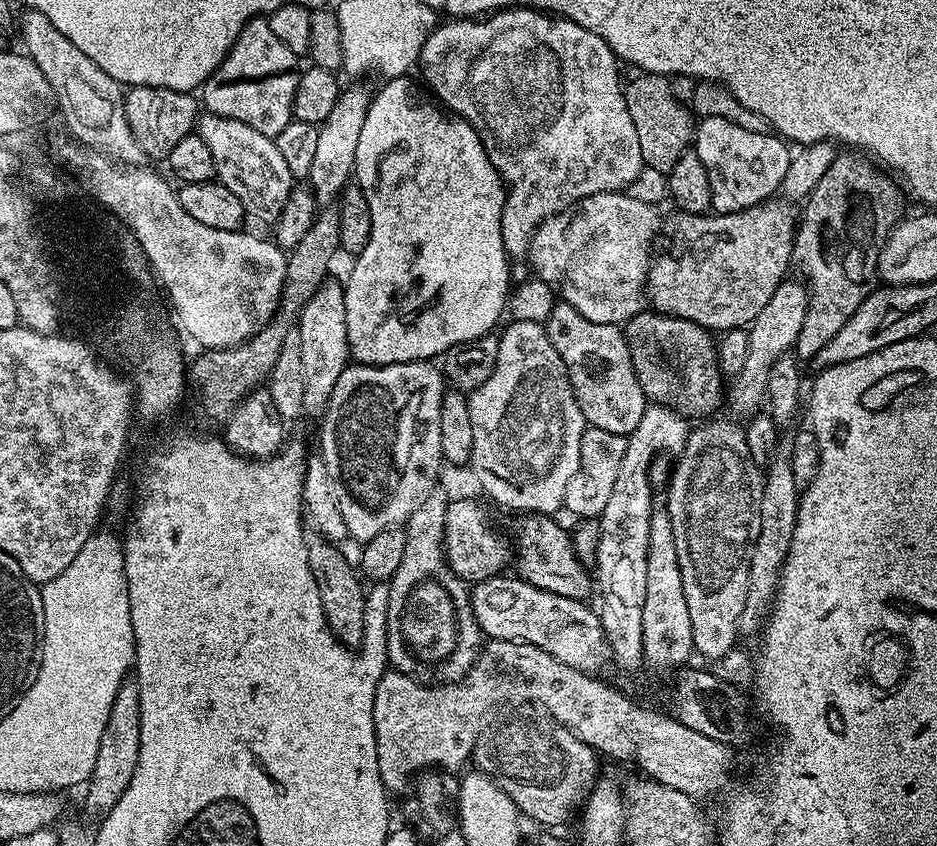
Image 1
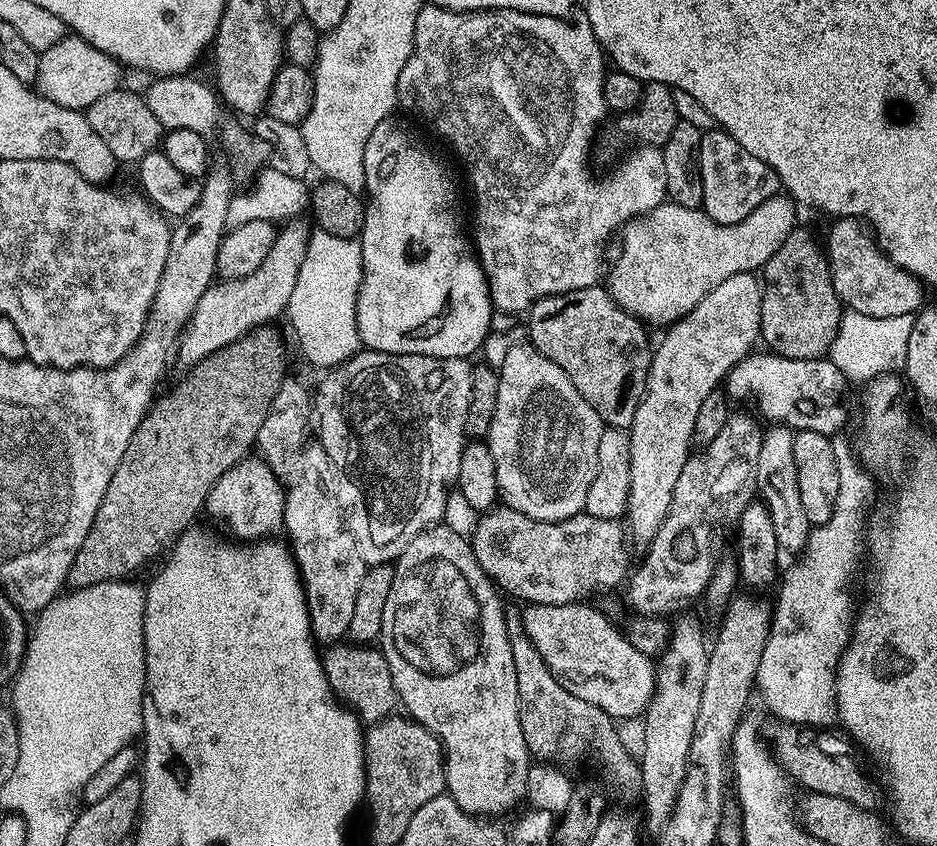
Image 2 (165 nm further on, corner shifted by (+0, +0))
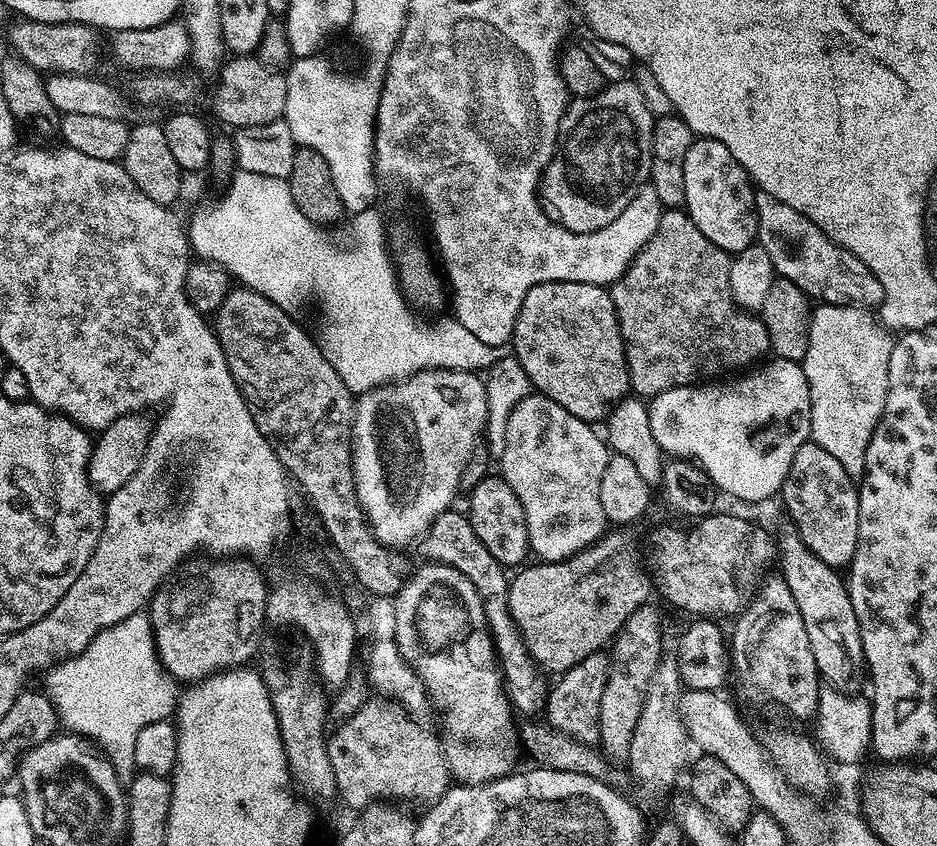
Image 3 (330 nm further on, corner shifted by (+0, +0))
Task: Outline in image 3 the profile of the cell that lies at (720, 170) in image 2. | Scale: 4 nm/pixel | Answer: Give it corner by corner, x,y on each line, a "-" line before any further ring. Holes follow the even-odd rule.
693,139
686,154
686,198
688,217
722,250
735,254
757,243
756,193
746,169
720,140

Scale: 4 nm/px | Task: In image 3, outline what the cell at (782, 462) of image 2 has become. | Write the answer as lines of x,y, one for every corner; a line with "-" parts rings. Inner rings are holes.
788,526
777,533
778,564
780,574
790,586
794,602
801,611
802,620
809,635
810,648
814,652
816,668
825,683
842,690
864,670
864,648
861,645
860,627
853,603
848,596
847,583
841,573
822,562
810,551
797,534
795,528

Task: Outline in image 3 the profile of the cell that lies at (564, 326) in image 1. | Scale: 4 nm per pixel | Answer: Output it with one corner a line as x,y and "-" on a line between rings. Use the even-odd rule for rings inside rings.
555,280
534,286
518,310
514,334
510,341
516,361
526,370
529,385
539,395
548,396
558,406
570,410
589,422
603,421
619,400
629,395
628,363
618,314
614,310
611,291
599,284

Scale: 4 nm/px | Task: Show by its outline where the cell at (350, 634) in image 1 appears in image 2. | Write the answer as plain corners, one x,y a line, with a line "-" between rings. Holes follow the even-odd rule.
337,642
323,653
322,659
328,684
337,700
355,712
361,721
379,722
397,711
396,687
383,652
372,646

